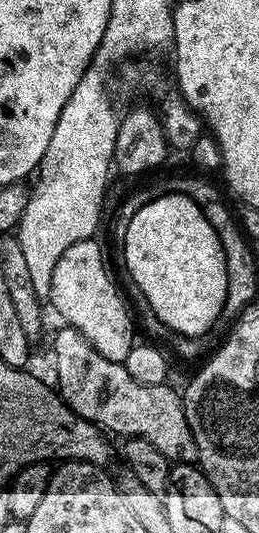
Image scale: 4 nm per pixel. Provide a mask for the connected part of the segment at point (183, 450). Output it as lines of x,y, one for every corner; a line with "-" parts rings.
65,325
52,338
52,354
56,357
56,382
58,393
68,407
79,418
85,418
88,422
95,422
97,426
113,435
120,434
124,438
145,438
162,452
169,460
175,460
180,464
192,464
197,461
194,436
188,427
188,421
184,415
184,404
179,393
171,390
171,385
163,386
139,386
126,372
124,363
106,360
87,342
73,326

